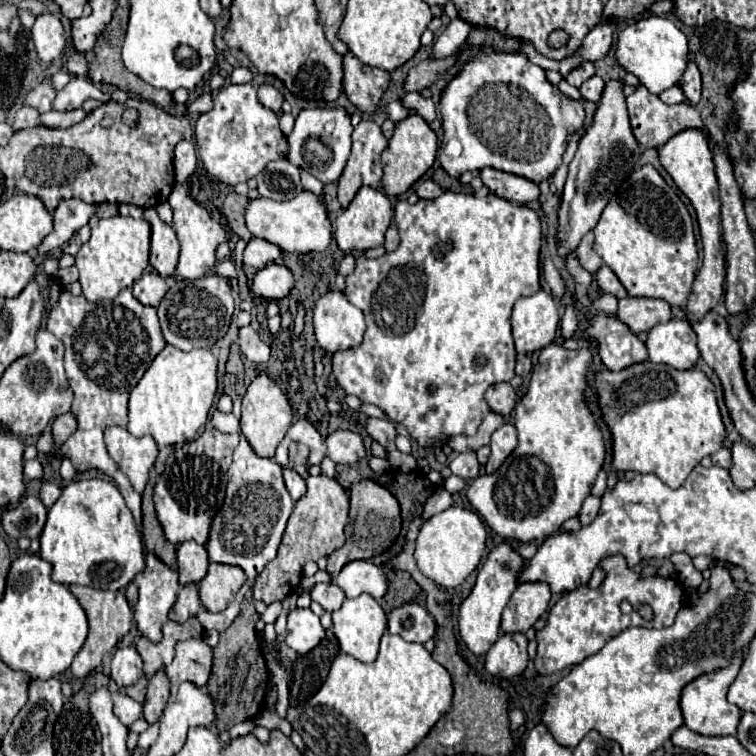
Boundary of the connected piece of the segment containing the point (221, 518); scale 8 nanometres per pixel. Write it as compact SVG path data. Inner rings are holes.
M241 435L241 441L233 451L233 463L229 467L227 497L211 525L211 535L207 541L209 561L239 565L247 573L251 585L263 567L277 555L277 547L293 505L295 503L285 489L283 467L275 459L259 457L251 449L249 441Z

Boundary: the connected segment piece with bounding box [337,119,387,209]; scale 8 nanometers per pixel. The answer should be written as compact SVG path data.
M363 119L353 129L351 137L353 137L351 155L337 181L339 183L337 195L339 195L339 203L343 205L343 209L347 209L347 205L353 201L359 187L369 185L377 189L381 185L379 157L387 147L387 139L381 127L371 119Z

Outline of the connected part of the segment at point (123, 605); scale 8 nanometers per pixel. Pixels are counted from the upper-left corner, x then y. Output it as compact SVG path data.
M71 585L71 593L77 597L81 607L87 613L89 619L89 635L81 651L75 655L69 671L73 677L85 677L93 669L97 669L103 659L115 649L115 645L131 631L133 627L133 611L127 605L127 599L121 591L101 591L101 589L91 589L91 587L81 587L81 585Z

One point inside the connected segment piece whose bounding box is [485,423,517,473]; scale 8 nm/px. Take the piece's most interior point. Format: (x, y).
(503, 441)

